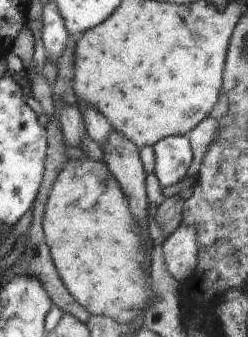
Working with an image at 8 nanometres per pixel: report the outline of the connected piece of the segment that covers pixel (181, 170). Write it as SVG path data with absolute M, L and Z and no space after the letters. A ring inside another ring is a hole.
M166 136L153 146L154 175L161 189L178 183L186 177L192 161L192 149L187 136Z

